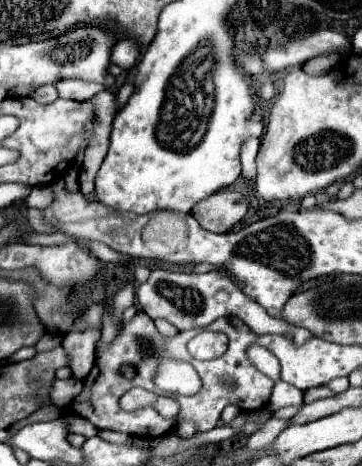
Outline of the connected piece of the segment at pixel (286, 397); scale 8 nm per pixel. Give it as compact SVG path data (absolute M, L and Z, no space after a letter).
M277 382L269 400L269 410L275 412L285 406L303 406L303 392L287 382Z

